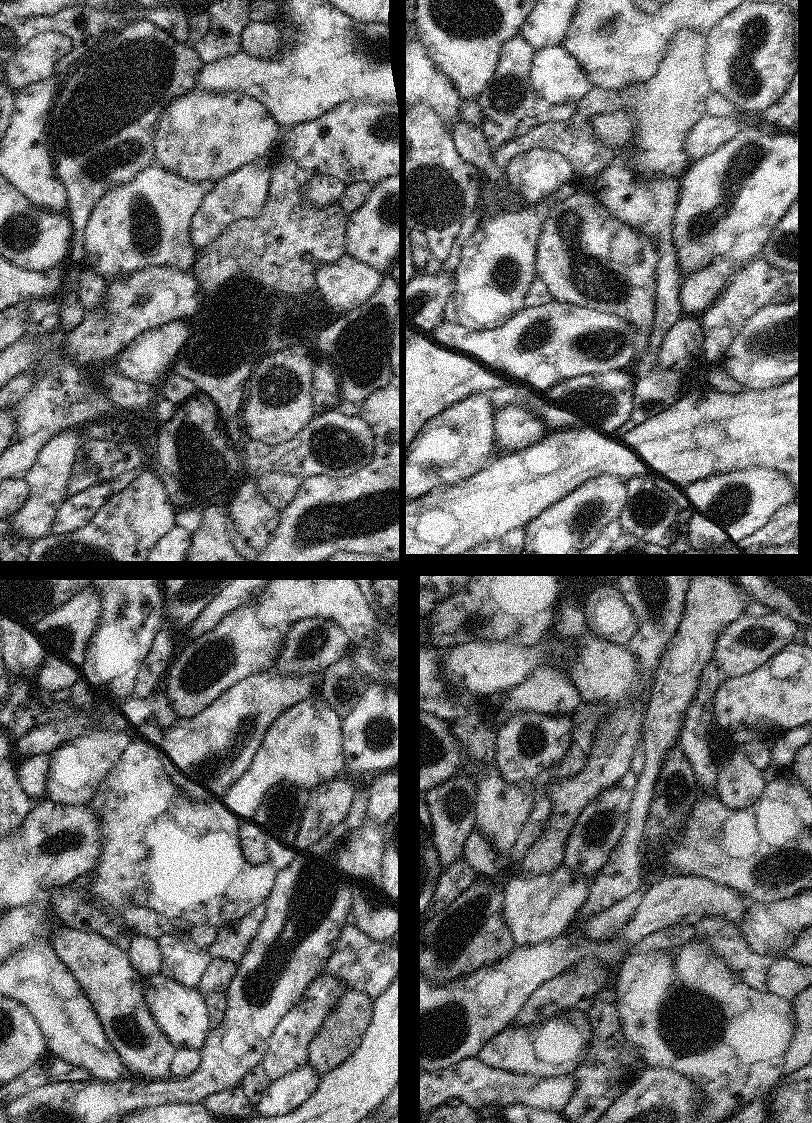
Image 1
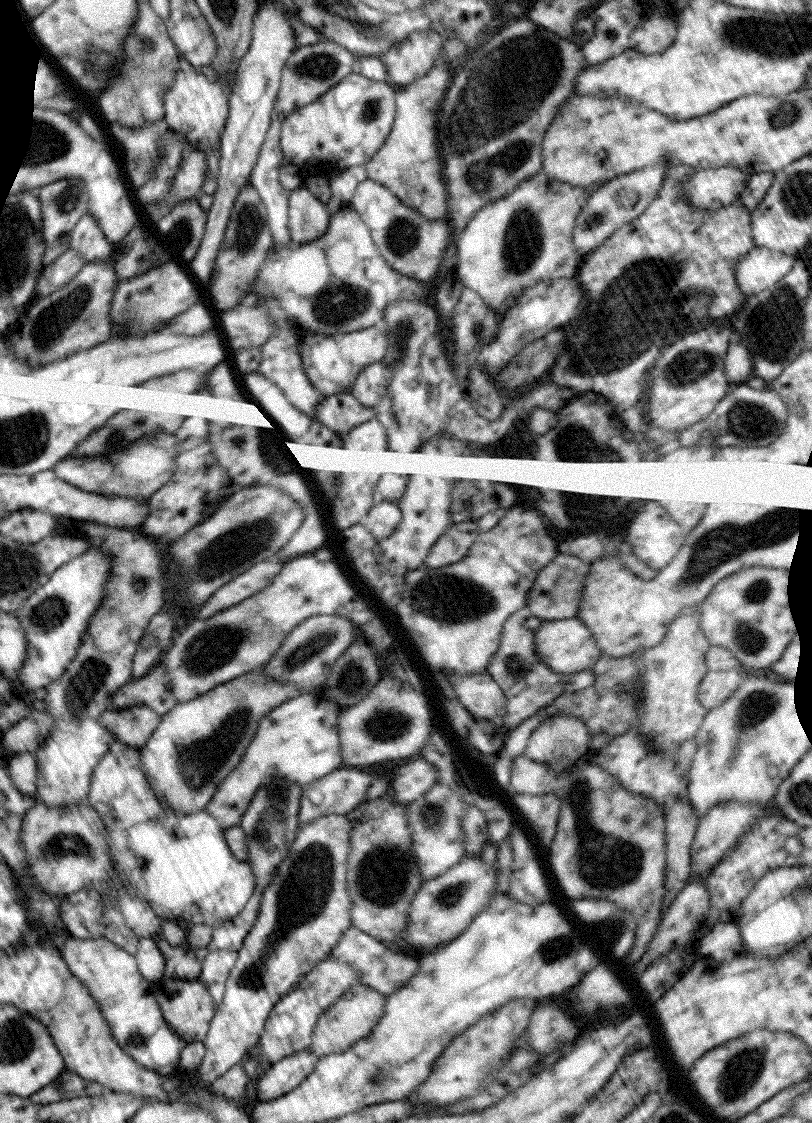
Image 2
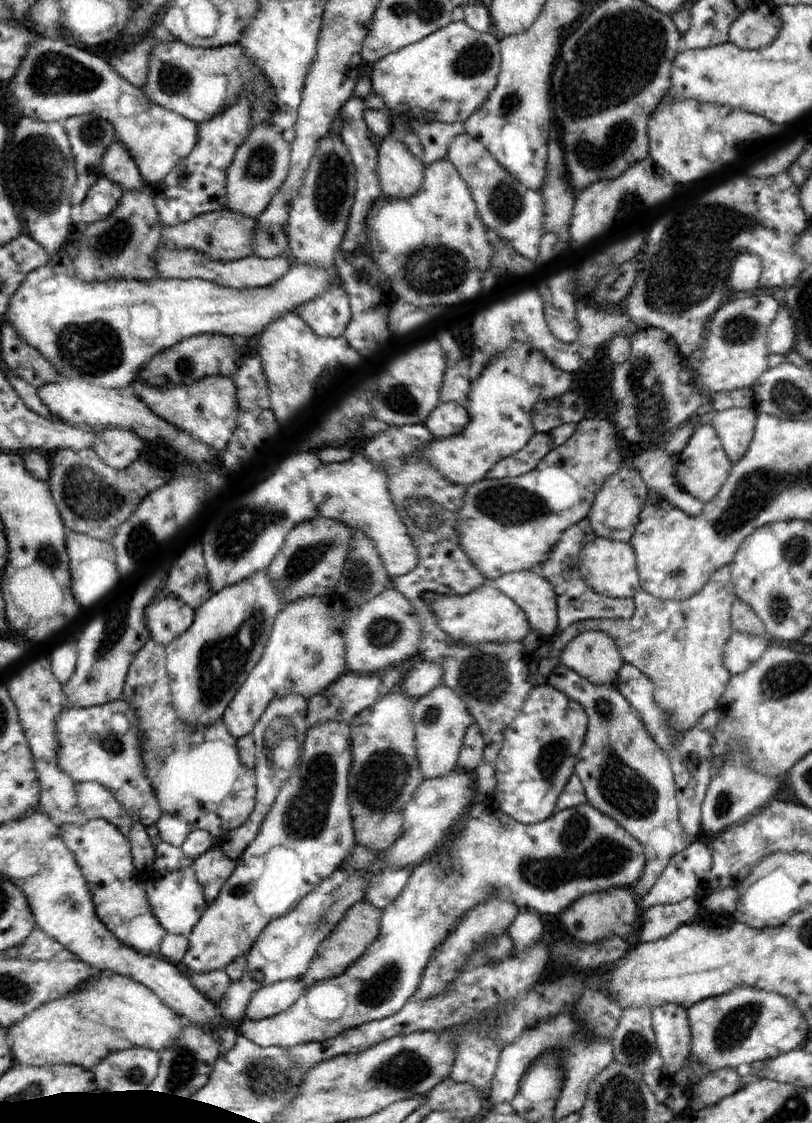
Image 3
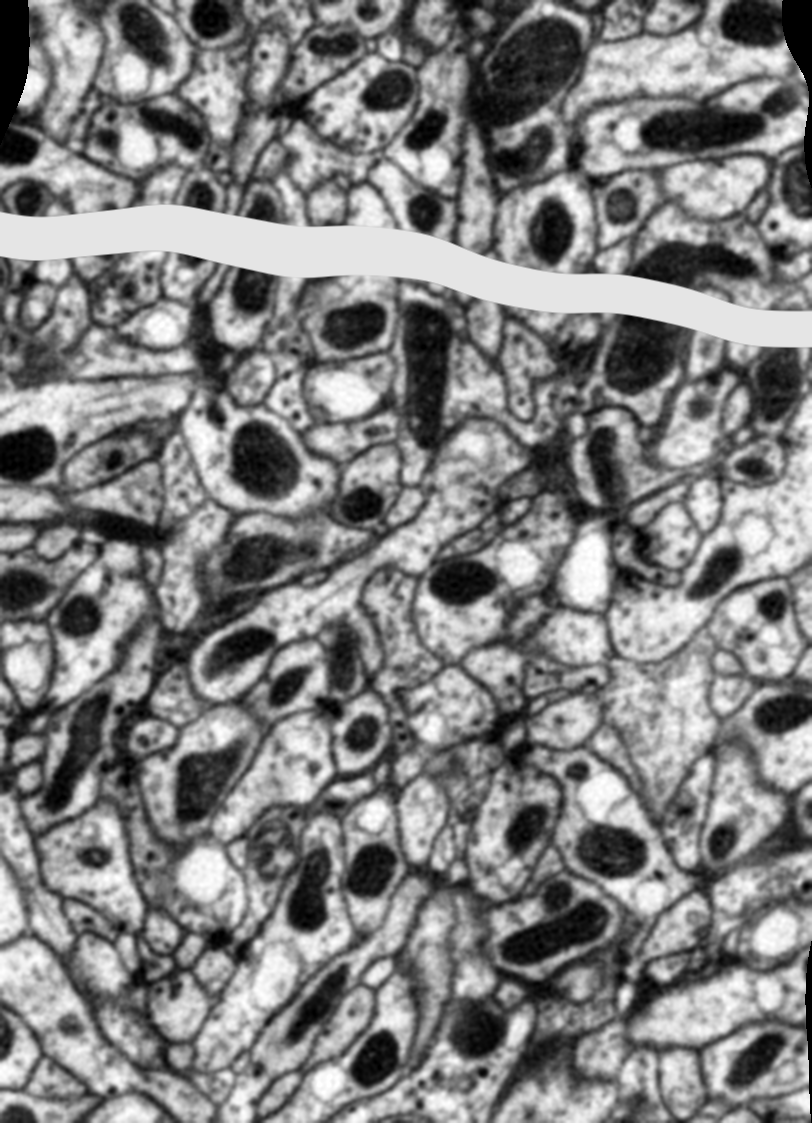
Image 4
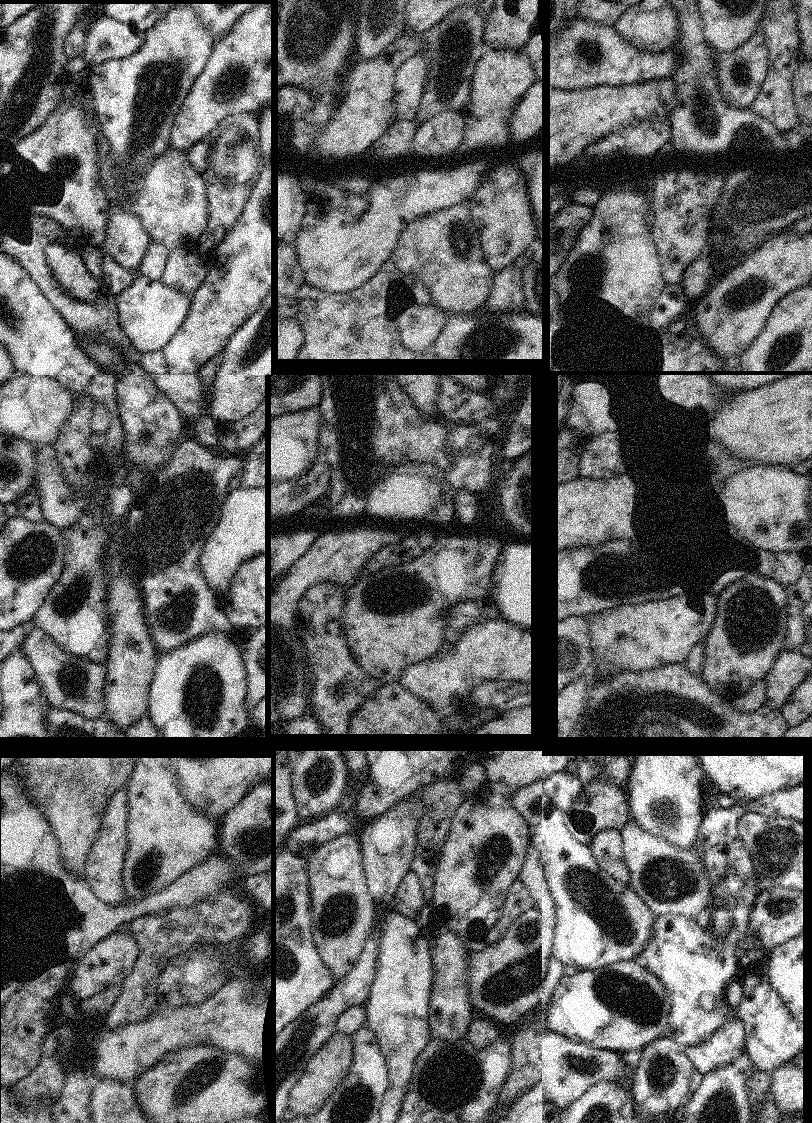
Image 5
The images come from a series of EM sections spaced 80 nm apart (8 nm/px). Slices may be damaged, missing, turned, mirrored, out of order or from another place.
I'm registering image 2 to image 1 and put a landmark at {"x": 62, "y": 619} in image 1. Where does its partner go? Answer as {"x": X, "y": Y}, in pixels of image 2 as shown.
{"x": 55, "y": 594}

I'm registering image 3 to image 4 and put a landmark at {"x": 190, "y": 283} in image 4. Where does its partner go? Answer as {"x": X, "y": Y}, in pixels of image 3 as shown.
{"x": 260, "y": 192}

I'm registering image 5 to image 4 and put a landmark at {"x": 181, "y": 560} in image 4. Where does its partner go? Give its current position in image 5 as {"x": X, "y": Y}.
{"x": 679, "y": 209}

